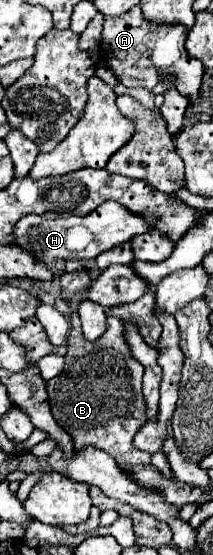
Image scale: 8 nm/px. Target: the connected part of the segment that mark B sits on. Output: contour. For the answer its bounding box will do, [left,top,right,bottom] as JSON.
[48,311,150,465]

